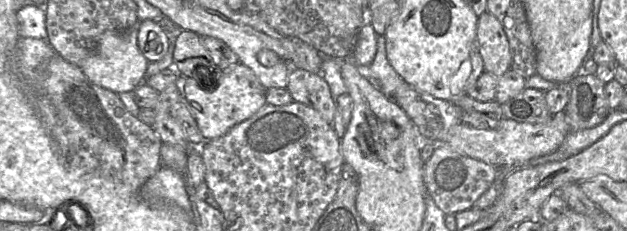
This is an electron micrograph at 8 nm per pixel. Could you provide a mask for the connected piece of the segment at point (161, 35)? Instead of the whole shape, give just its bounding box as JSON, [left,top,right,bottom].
[138,20,169,63]

